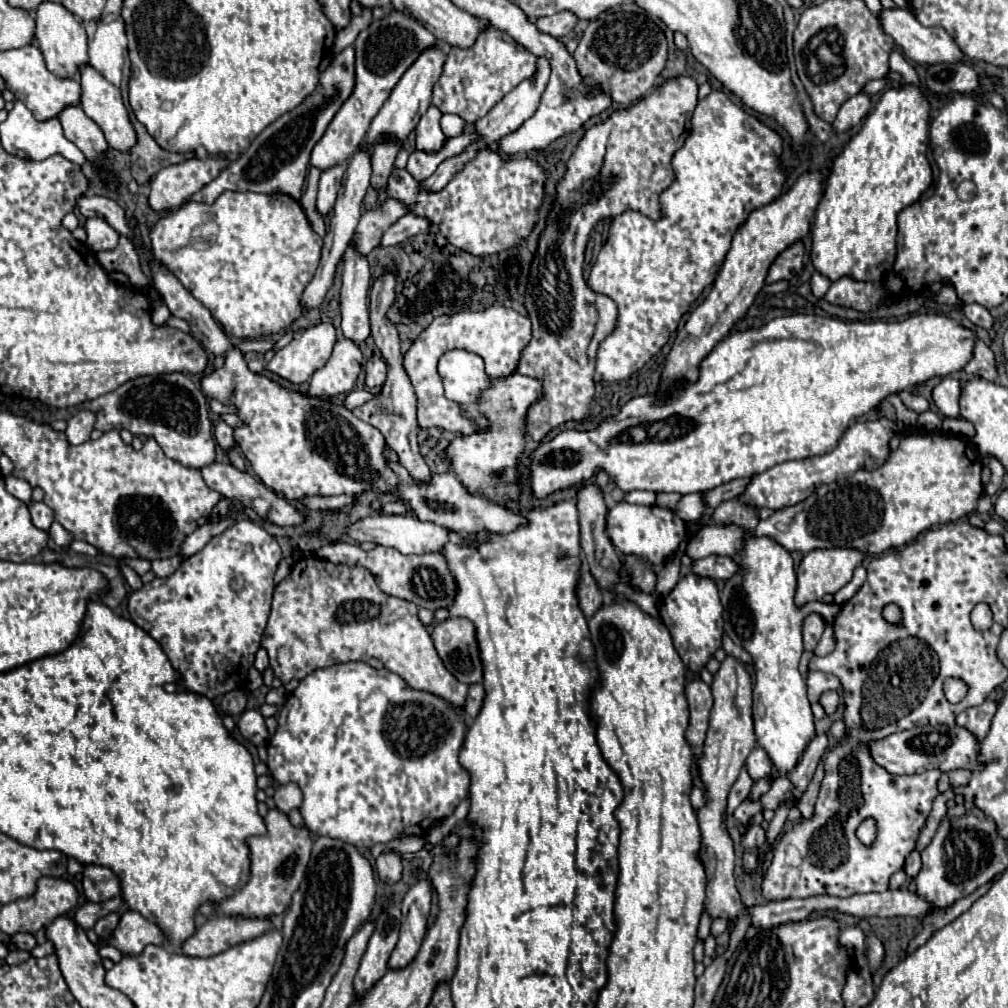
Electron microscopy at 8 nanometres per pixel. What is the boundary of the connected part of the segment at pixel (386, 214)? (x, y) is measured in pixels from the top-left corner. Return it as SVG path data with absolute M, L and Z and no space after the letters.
M387 200L377 210L363 212L361 222L353 234L351 246L357 250L357 254L367 256L379 244L383 232L405 214L405 206L399 200Z

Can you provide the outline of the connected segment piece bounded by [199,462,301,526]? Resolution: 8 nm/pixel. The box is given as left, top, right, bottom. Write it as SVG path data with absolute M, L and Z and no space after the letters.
M211 462L207 466L203 466L203 470L199 470L203 474L203 480L209 488L217 490L223 498L235 498L239 500L243 506L253 508L261 518L271 518L275 524L279 526L295 526L301 522L299 512L281 496L277 496L273 490L265 488L261 482L257 482L255 478L251 478L247 472L239 472L235 466L231 464L219 464L219 462Z

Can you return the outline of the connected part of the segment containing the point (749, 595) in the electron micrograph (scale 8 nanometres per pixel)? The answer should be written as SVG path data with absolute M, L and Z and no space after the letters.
M727 500L721 502L715 512L711 514L709 522L713 526L741 526L743 528L743 546L733 554L733 560L739 566L739 572L731 576L725 582L725 588L721 590L721 604L723 604L723 620L725 620L725 634L735 642L741 644L751 656L755 664L755 686L753 686L753 718L755 718L755 734L757 734L757 744L767 750L771 756L773 764L777 770L791 772L799 758L803 756L803 750L807 748L809 740L815 736L815 726L813 726L813 714L811 706L807 700L807 690L805 690L805 680L799 674L799 658L803 654L803 640L801 640L801 630L803 630L803 620L811 612L821 614L825 620L835 620L841 606L839 604L825 604L825 602L811 602L805 608L797 608L793 602L795 596L795 564L791 554L773 538L769 536L757 536L755 528L759 524L759 512L757 506L745 504L741 500Z

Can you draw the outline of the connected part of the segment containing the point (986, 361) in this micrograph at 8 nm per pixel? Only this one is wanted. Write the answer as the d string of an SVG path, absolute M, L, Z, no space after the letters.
M977 340L975 348L973 348L973 358L965 364L963 368L967 374L971 376L979 376L983 380L995 380L997 378L997 368L995 368L995 356L991 352L991 348L983 342Z

